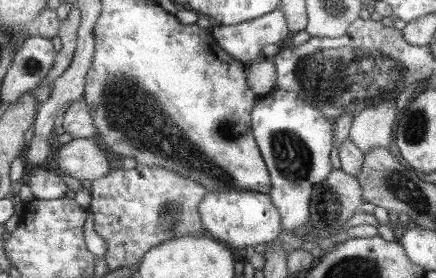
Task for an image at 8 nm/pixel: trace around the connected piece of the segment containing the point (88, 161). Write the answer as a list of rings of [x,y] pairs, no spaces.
[[[73,138],[60,146],[55,157],[64,175],[83,181],[101,179],[114,168],[105,151],[91,138]]]

